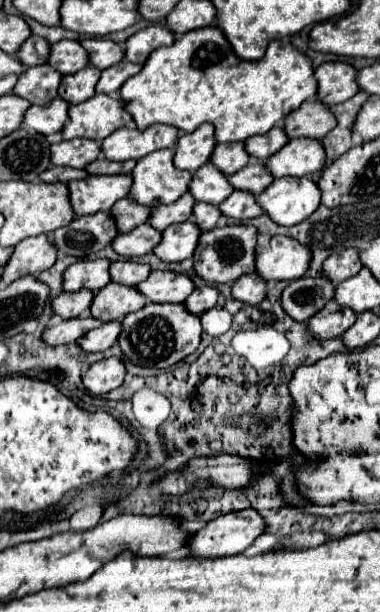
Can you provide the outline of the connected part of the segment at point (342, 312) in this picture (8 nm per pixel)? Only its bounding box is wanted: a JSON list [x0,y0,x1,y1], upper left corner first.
[309,299,355,339]

